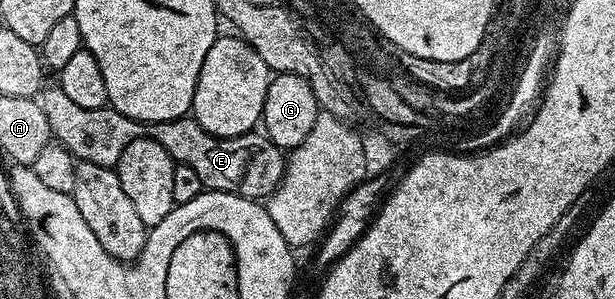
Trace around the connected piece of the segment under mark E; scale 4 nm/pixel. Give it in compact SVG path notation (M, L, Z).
M57 87L47 88L41 94L40 104L50 124L55 142L67 149L78 161L96 163L114 169L124 147L141 137L151 137L180 165L192 167L200 175L203 186L216 193L235 193L251 199L266 199L277 189L286 174L286 157L283 150L271 143L262 131L251 131L239 137L214 137L193 116L176 121L152 121L143 124L112 108L89 109L72 103L68 95Z

